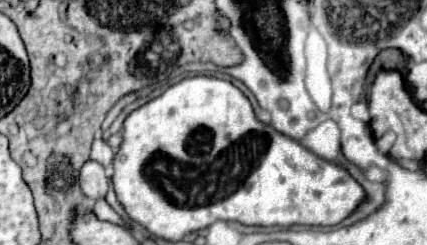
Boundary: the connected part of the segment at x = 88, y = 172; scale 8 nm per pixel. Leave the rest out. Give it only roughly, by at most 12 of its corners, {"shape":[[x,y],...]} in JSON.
{"shape":[[87,161],[79,173],[81,191],[91,199],[105,197],[109,177],[103,165]]}

